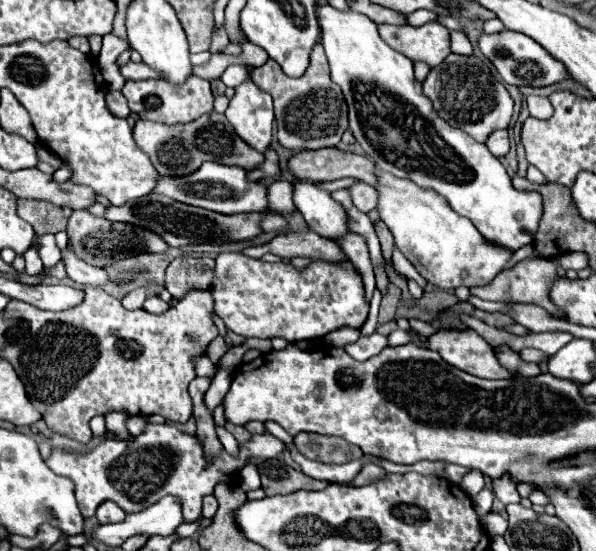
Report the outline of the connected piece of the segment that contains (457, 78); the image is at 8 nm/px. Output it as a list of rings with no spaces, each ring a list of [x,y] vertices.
[[[450,54],[440,66],[430,70],[422,86],[426,96],[432,98],[440,118],[444,118],[448,124],[454,124],[454,128],[464,130],[478,142],[486,142],[492,130],[508,128],[510,124],[514,102],[504,84],[496,80],[492,70],[476,56]]]

